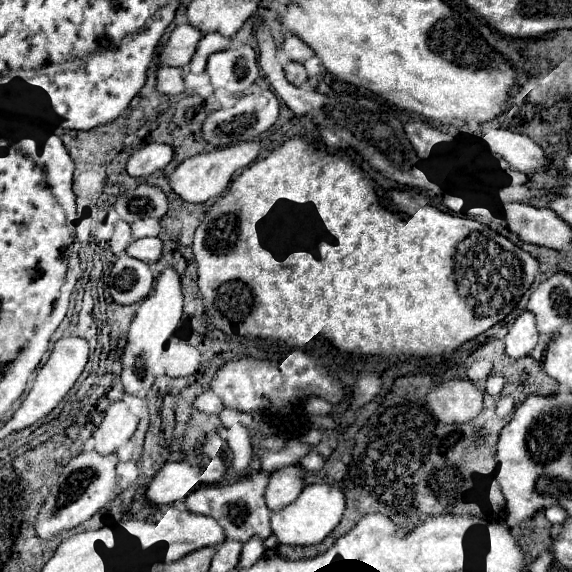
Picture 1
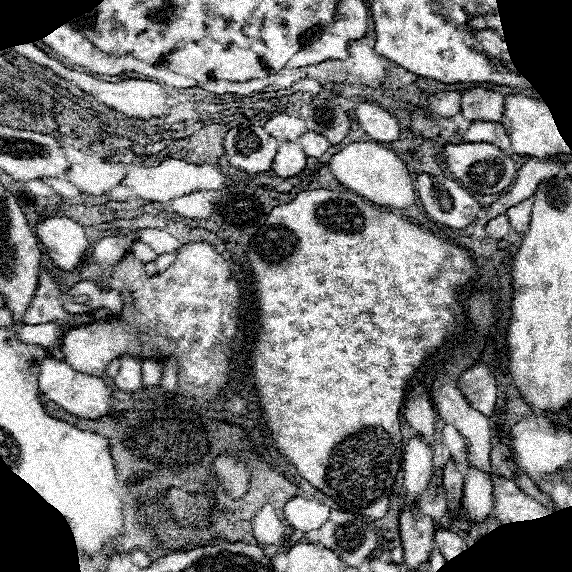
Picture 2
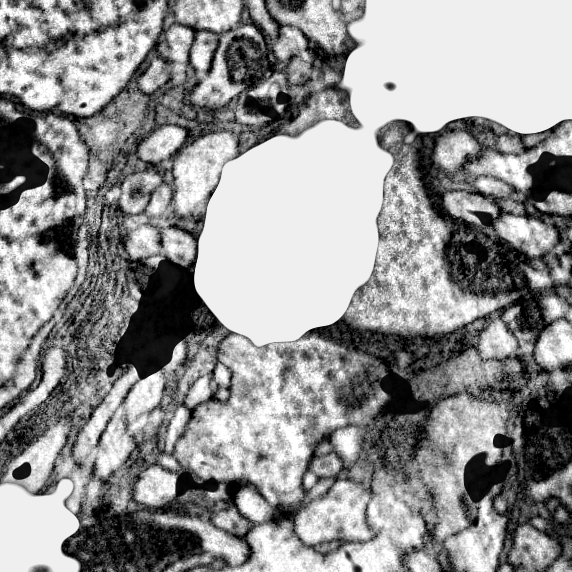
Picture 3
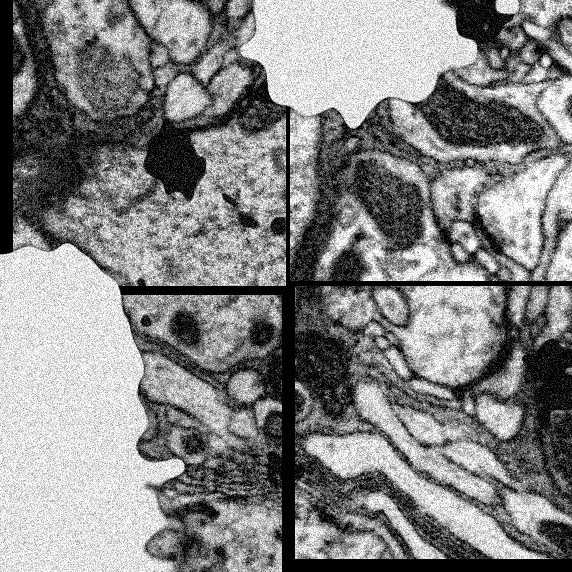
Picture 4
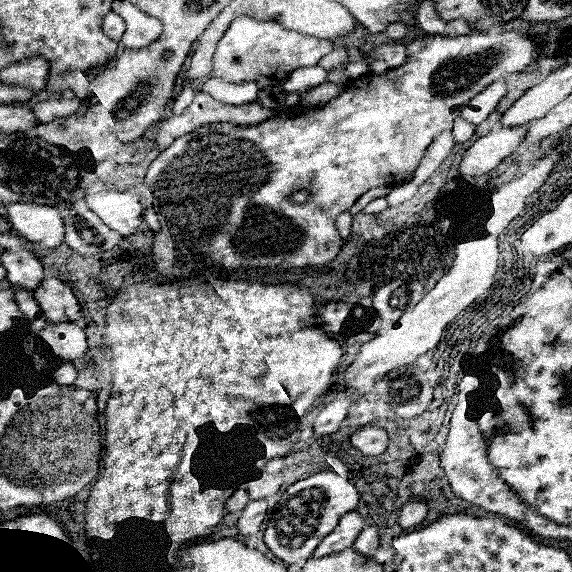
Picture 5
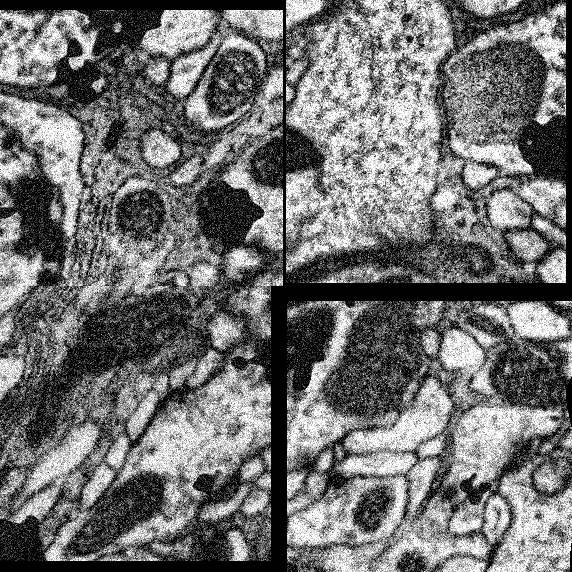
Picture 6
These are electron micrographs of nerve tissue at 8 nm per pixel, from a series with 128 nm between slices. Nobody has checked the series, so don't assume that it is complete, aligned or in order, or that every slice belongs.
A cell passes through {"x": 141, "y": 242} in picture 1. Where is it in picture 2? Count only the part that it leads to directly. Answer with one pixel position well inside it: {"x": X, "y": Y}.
{"x": 290, "y": 161}

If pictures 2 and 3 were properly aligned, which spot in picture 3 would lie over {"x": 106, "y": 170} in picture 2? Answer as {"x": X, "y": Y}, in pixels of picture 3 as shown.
{"x": 117, "y": 418}

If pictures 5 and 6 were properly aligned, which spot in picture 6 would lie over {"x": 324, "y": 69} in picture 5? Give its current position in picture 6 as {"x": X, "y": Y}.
{"x": 266, "y": 486}

